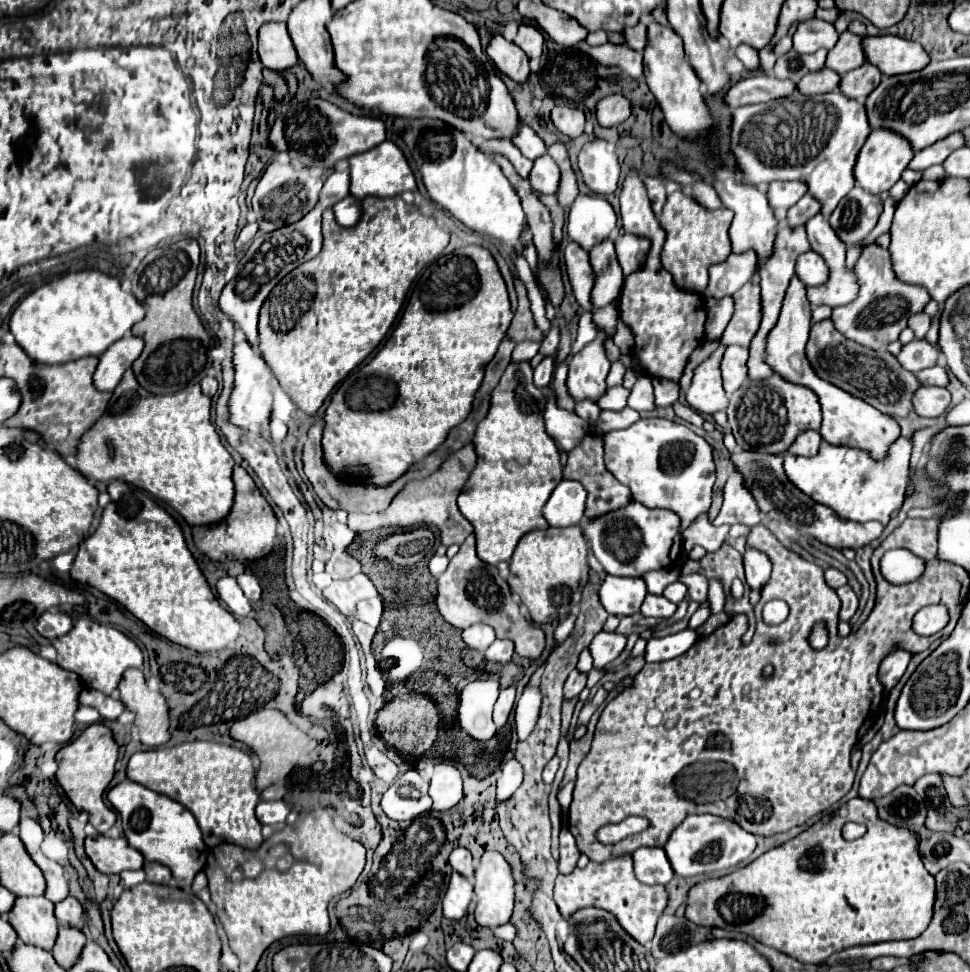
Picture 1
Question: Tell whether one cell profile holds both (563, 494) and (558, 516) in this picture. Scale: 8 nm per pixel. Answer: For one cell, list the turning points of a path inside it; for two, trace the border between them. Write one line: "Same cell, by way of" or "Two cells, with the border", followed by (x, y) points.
Same cell, by way of (563, 512)

